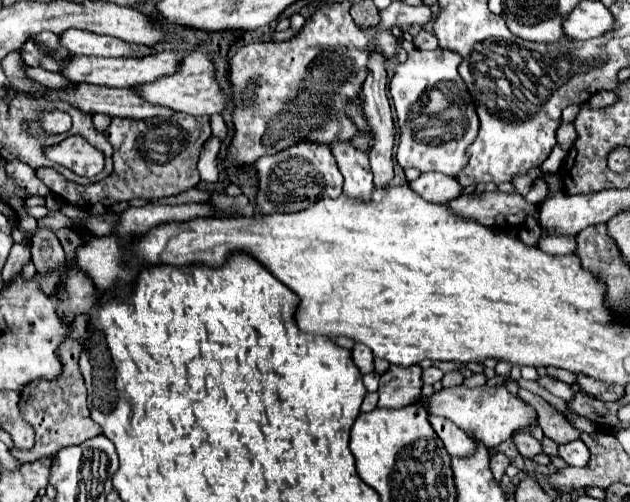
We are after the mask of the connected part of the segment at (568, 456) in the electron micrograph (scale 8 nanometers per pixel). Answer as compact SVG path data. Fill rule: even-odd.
M572 440L568 444L560 444L560 456L570 466L586 466L590 462L590 450L582 440Z

